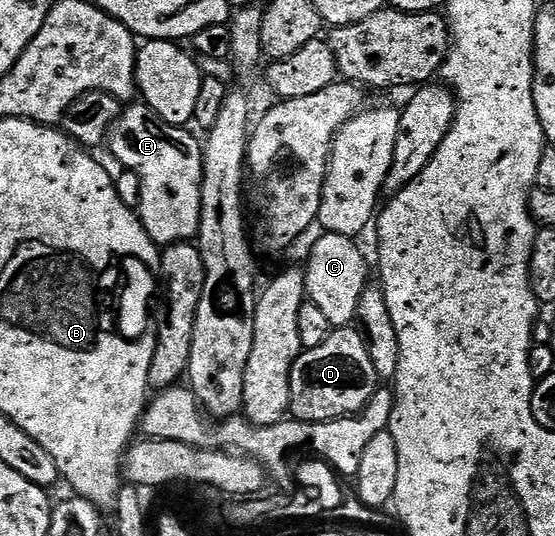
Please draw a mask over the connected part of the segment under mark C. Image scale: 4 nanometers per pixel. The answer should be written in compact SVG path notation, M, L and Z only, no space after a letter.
M324 232L320 234L310 251L310 257L305 261L304 272L304 294L311 302L318 305L324 311L333 329L350 326L355 320L357 305L360 303L361 293L368 286L367 263L361 253L358 243L352 236Z

